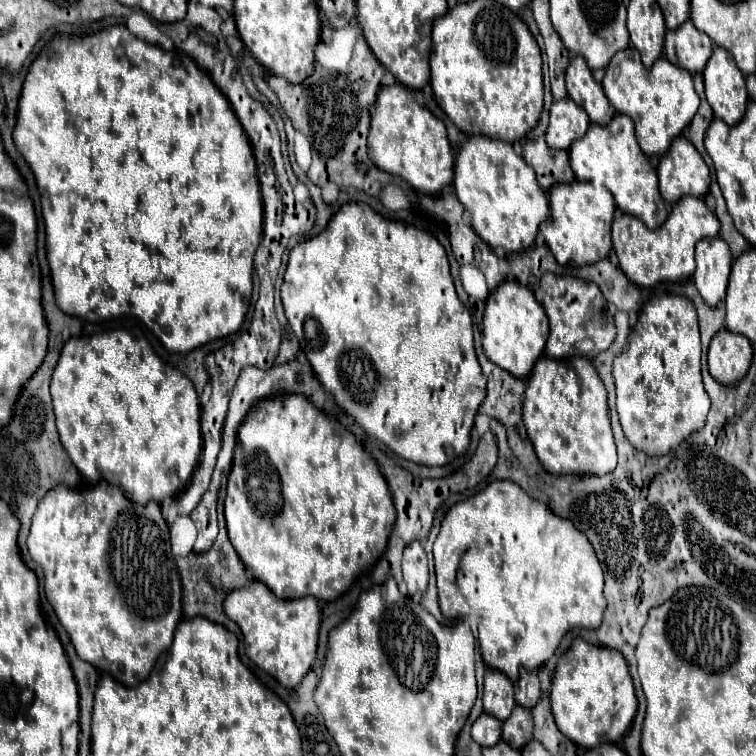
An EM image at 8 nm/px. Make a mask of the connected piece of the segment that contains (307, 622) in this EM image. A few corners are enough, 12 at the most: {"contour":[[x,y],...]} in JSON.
{"contour":[[254,579],[228,593],[250,661],[284,687],[318,645],[314,597],[278,599]]}

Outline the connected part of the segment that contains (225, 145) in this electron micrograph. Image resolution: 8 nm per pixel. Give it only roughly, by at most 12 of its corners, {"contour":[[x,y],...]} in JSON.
{"contour":[[116,25],[24,79],[56,305],[236,333],[262,197],[228,99]]}

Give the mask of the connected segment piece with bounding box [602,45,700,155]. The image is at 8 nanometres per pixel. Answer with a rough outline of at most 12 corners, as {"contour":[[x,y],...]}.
{"contour":[[632,45],[602,87],[632,117],[640,149],[664,155],[700,105],[666,57],[646,69]]}

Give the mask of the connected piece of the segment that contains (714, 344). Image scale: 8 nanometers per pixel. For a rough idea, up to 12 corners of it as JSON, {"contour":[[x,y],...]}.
{"contour":[[720,329],[708,347],[710,375],[724,385],[744,377],[754,349]]}

